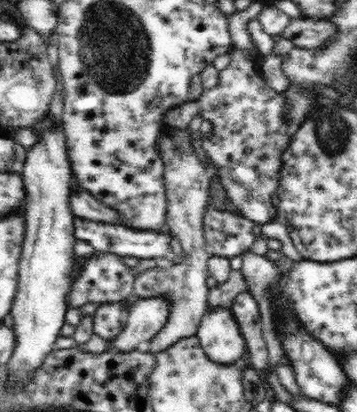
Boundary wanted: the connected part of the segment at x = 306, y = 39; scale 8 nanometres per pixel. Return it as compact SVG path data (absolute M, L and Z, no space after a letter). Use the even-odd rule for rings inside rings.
M304 16L291 18L281 35L285 40L290 40L294 47L300 49L314 49L322 47L325 42L332 39L335 34L335 26L330 22L317 22L313 18Z

